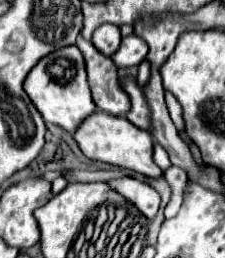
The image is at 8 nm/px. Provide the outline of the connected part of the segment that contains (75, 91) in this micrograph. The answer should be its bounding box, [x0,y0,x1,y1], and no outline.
[26,45,96,133]

